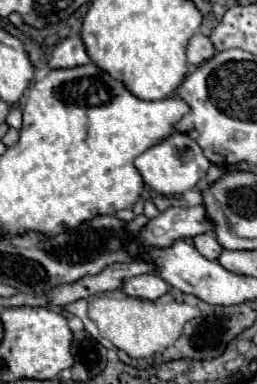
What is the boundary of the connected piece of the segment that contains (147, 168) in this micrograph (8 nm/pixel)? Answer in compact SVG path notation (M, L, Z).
M174 131L166 139L162 139L160 143L146 149L142 155L138 155L134 165L136 165L138 173L142 175L142 181L152 191L156 191L158 195L176 195L176 193L184 193L188 189L194 189L196 183L202 177L206 177L210 161L204 157L200 145L194 139L186 137L184 133Z

